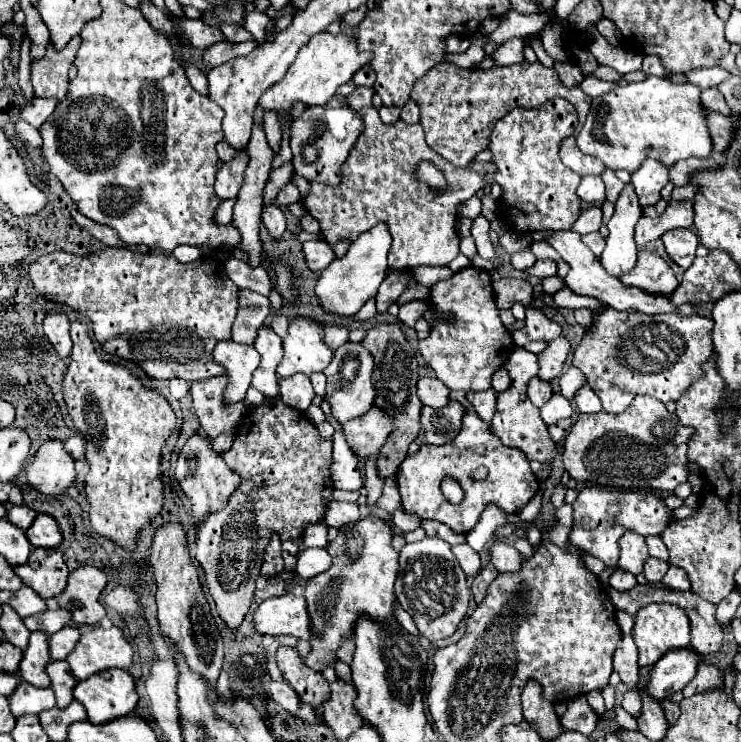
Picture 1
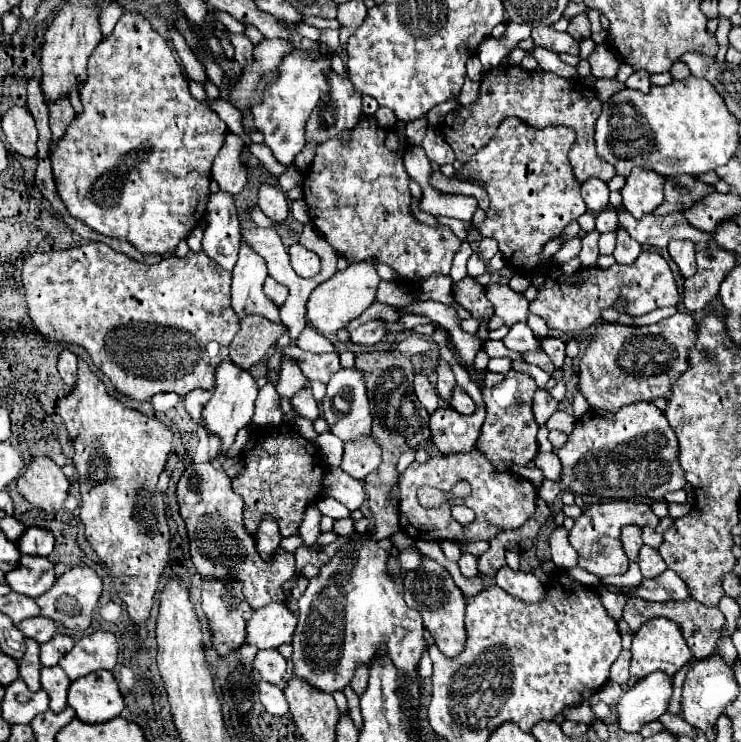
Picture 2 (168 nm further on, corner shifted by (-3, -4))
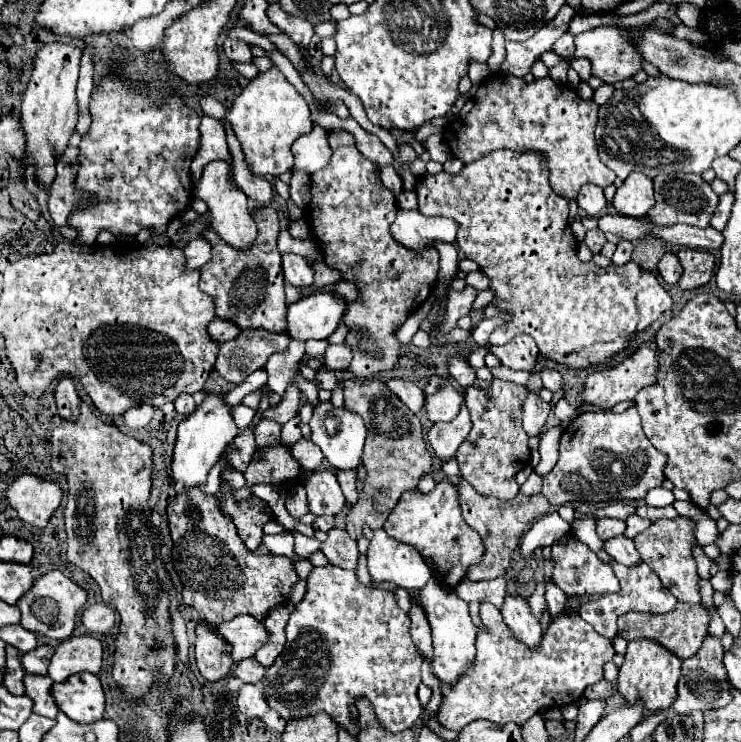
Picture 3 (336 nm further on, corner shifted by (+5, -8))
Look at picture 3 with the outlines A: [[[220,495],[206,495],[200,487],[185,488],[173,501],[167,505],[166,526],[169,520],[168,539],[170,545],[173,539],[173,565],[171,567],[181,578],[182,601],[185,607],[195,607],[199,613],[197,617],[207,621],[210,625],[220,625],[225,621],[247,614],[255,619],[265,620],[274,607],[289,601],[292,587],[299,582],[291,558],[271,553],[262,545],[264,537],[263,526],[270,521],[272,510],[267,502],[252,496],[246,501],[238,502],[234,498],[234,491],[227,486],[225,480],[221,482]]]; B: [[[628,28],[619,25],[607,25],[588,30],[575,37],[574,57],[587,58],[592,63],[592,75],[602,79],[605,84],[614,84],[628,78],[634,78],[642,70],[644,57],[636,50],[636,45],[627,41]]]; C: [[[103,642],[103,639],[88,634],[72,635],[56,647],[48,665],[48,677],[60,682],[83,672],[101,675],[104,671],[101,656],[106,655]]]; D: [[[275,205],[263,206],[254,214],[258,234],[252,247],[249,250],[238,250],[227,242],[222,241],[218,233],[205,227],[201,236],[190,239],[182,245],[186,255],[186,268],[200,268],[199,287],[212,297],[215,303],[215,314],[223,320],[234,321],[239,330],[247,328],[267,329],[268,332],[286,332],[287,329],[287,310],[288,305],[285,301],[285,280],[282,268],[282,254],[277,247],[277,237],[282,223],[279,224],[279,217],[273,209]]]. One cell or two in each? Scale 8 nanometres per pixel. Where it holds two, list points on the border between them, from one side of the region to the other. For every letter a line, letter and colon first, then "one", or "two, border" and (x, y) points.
A: two, border (220, 495), (219, 507), (234, 524), (242, 542), (249, 549), (262, 545)
B: one
C: one
D: two, border (201, 235), (211, 247), (211, 256), (200, 268)

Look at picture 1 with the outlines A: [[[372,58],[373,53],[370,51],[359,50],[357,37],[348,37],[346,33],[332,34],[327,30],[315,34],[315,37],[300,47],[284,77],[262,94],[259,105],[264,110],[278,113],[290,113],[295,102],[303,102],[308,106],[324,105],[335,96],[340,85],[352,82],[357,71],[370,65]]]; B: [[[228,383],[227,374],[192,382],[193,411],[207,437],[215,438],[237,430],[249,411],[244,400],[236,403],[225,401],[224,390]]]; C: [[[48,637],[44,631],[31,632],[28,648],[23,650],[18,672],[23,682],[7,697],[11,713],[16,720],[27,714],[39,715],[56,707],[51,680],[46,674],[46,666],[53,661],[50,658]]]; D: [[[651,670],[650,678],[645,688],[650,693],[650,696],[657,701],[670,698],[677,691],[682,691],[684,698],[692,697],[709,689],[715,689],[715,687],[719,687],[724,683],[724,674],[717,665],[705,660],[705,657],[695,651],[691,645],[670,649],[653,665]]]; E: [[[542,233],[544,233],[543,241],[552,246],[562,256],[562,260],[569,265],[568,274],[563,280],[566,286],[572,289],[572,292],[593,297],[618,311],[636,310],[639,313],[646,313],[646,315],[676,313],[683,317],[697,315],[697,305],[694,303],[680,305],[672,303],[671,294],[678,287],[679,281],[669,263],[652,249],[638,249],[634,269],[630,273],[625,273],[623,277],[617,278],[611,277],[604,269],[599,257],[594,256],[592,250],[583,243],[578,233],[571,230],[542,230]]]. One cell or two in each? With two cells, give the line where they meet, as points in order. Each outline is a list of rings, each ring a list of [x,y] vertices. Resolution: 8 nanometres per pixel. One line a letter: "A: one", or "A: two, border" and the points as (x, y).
A: one
B: one
C: two, border (23, 681), (25, 680), (41, 687), (50, 686)
D: two, border (704, 659), (698, 665), (695, 675), (683, 687), (682, 691)
E: two, border (619, 277), (628, 285), (639, 287), (648, 292), (670, 296)

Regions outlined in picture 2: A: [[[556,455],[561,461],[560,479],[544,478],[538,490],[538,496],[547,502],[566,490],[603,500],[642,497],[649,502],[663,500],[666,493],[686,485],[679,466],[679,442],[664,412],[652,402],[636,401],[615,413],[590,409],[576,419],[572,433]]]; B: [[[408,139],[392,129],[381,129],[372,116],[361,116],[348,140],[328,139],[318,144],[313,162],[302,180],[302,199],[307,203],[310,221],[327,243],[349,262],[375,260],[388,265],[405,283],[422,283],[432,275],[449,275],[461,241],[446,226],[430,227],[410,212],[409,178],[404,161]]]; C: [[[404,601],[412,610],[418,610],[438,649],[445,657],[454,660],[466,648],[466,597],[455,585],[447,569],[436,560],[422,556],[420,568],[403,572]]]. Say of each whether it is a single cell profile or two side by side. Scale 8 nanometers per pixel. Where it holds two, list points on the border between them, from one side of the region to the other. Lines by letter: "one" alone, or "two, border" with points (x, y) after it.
A: one
B: one
C: one

